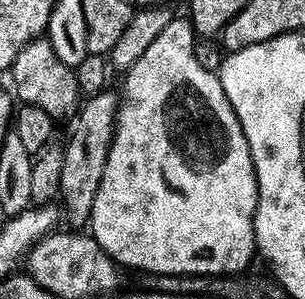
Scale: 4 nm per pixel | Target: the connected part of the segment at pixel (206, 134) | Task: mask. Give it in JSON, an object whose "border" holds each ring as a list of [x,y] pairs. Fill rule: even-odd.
{"border":[[[174,16],[167,27],[163,27],[160,35],[155,35],[151,47],[139,55],[139,59],[124,74],[125,94],[119,97],[117,123],[113,126],[113,141],[109,144],[107,167],[103,167],[103,179],[99,179],[99,191],[95,191],[95,203],[89,212],[88,228],[91,236],[107,251],[112,261],[126,270],[137,269],[141,273],[162,273],[176,277],[224,277],[241,275],[252,263],[257,253],[255,239],[255,207],[257,206],[257,176],[253,170],[251,151],[247,147],[247,139],[243,135],[243,127],[227,99],[221,86],[218,74],[207,71],[195,59],[195,34],[193,22],[184,16]]]}

